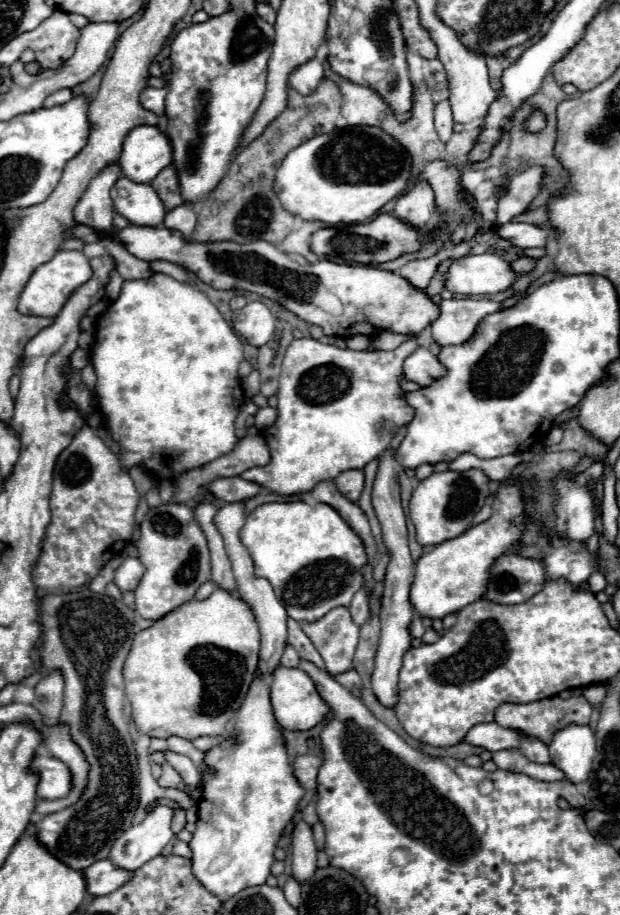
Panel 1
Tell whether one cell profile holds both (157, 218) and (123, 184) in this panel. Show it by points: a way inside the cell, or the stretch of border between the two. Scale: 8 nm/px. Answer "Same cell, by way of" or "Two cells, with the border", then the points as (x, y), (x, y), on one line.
Same cell, by way of (139, 195)

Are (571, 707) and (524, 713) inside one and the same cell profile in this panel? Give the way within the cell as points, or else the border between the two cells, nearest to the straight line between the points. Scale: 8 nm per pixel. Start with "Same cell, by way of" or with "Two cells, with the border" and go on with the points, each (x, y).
Same cell, by way of (529, 710)

